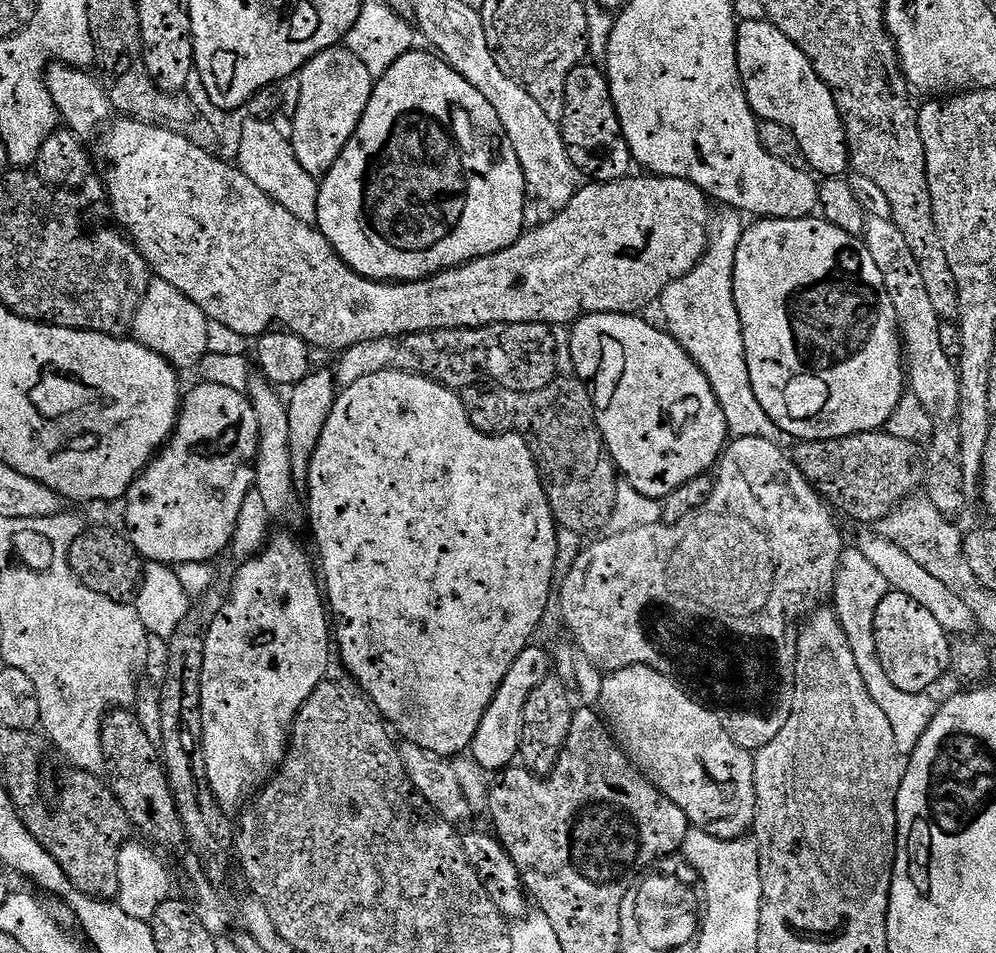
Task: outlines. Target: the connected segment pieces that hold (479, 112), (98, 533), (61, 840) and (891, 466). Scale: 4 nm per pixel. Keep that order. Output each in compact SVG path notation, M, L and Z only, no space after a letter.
M413 50L407 52L390 70L386 70L384 76L375 81L372 89L372 97L346 146L342 150L340 157L334 162L330 171L324 173L319 181L320 193L318 194L318 214L316 215L315 227L330 242L330 246L335 250L346 263L358 275L366 277L368 280L378 280L381 282L403 282L406 280L425 280L427 276L434 276L438 272L443 272L446 268L458 268L469 260L477 260L479 256L489 256L492 252L501 252L507 248L522 234L524 224L524 175L522 166L518 162L518 154L508 141L508 135L504 132L502 122L498 114L494 114L494 106L453 70L445 60L431 51L419 52Z
M85 527L80 537L72 543L68 551L68 564L72 567L72 573L84 583L87 588L102 594L111 600L128 602L135 597L142 579L142 558L136 552L136 547L128 541L127 535L111 532L108 528Z
M79 770L69 773L60 788L60 801L54 804L56 844L52 844L48 853L62 866L78 891L112 900L116 896L116 856L129 839L128 815L99 775Z
M886 430L859 432L833 440L801 440L795 447L791 449L790 455L798 471L837 513L845 512L850 519L860 524L875 525L886 519L915 493L912 492L915 488L919 489L923 485L926 475L926 460L920 457L921 445L914 440L894 438Z

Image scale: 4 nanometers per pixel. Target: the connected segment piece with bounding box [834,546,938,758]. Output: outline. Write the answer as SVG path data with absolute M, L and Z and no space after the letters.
M845 547L840 556L840 565L836 571L836 586L834 589L834 611L840 619L842 630L846 634L846 642L854 654L854 662L858 664L858 674L862 674L862 682L866 682L866 690L874 702L878 702L882 714L890 721L890 730L894 730L894 746L901 757L911 757L912 751L918 746L922 734L930 726L936 716L937 701L931 700L931 695L923 692L907 692L898 690L890 678L886 678L886 670L878 658L876 645L876 615L878 606L882 606L882 598L888 596L890 589L886 578L862 554L859 547Z

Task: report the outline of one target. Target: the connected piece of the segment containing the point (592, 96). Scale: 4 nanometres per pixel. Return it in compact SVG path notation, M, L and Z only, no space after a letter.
M581 62L578 67L566 78L564 87L564 113L560 119L560 133L564 139L564 145L568 148L570 162L576 168L581 177L598 184L609 184L615 180L625 179L633 171L634 161L632 152L628 149L628 143L624 141L624 135L618 122L618 114L614 110L612 95L608 89L608 77L600 72L589 62Z

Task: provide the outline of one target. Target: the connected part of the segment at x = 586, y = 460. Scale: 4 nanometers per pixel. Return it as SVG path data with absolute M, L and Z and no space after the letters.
M557 378L542 390L529 392L512 392L509 388L488 386L483 389L484 396L479 396L476 393L479 391L475 387L470 387L463 389L462 399L470 422L479 426L485 433L517 432L523 438L536 463L548 505L552 507L552 517L563 531L573 534L596 531L599 533L599 528L603 524L605 527L612 519L618 473L604 444L600 428L596 425L596 410L592 407L589 385L579 378L571 379Z

